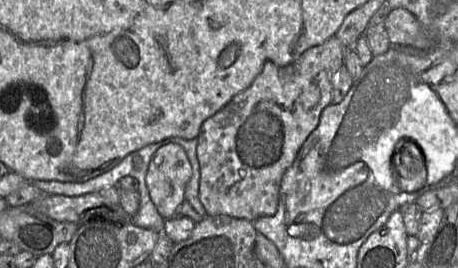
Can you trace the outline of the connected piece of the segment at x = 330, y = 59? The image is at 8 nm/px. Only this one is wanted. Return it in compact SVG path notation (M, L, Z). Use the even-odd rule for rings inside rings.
M332 36L306 50L287 66L265 62L260 74L247 89L235 95L222 109L203 122L197 136L197 158L200 168L199 200L206 217L227 216L254 221L276 213L285 172L318 126L323 109L332 103L332 91L337 74L344 65L346 49Z

